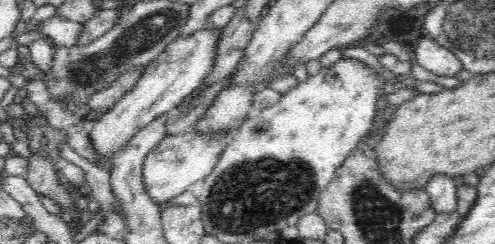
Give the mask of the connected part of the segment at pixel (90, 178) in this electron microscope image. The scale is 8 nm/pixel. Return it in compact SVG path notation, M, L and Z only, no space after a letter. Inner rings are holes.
M65 143L62 147L58 148L58 153L68 160L80 166L85 176L85 188L86 194L92 200L96 209L102 209L102 211L114 211L117 204L114 192L110 182L110 171L102 169L102 167L90 163L88 159L82 158L69 143Z

